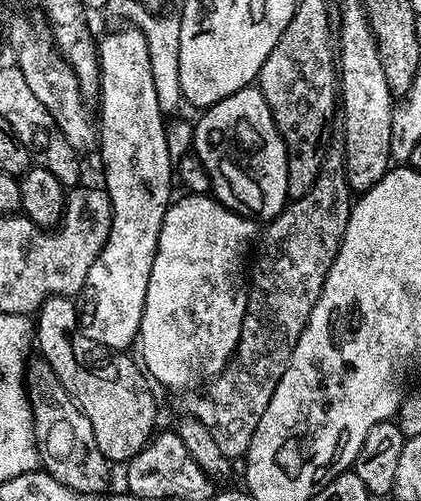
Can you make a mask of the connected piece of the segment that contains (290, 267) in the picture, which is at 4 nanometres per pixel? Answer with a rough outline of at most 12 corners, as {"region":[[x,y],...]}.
{"region":[[341,146],[265,224],[238,350],[196,400],[245,456],[352,206]]}

